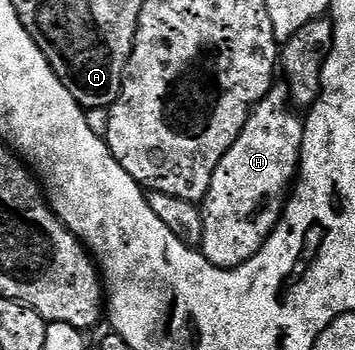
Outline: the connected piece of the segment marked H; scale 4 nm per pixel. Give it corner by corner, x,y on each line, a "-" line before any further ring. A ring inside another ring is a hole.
274,86
273,90
267,93
267,97
263,97
253,106
253,114
243,125
235,145
231,145
223,161
219,161
211,177
211,185
200,204
203,237
199,250
205,259
214,263
218,269
238,267
246,263
252,255
259,253
269,234
277,228
277,222
281,220
291,194
291,184
299,175
304,132
302,116
295,110
289,98
288,86

